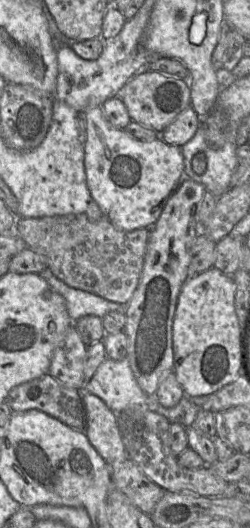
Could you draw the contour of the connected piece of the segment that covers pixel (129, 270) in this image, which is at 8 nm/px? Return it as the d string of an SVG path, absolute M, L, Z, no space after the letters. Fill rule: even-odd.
M67 214L41 218L21 218L20 216L16 216L16 219L18 220L17 230L19 236L23 239L27 247L46 258L48 268L57 278L62 280L70 287L94 293L109 301L117 302L120 304L127 304L129 302L140 281L140 276L144 265L145 253L150 236L150 229L140 228L133 231L123 231L115 227L107 218L103 217L101 220L95 221L88 218L85 214Z

